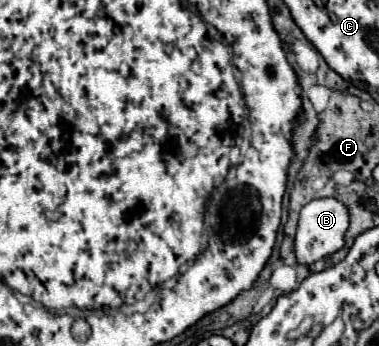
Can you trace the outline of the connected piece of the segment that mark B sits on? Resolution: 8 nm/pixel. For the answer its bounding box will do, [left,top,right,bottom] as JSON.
[295,198,349,264]

